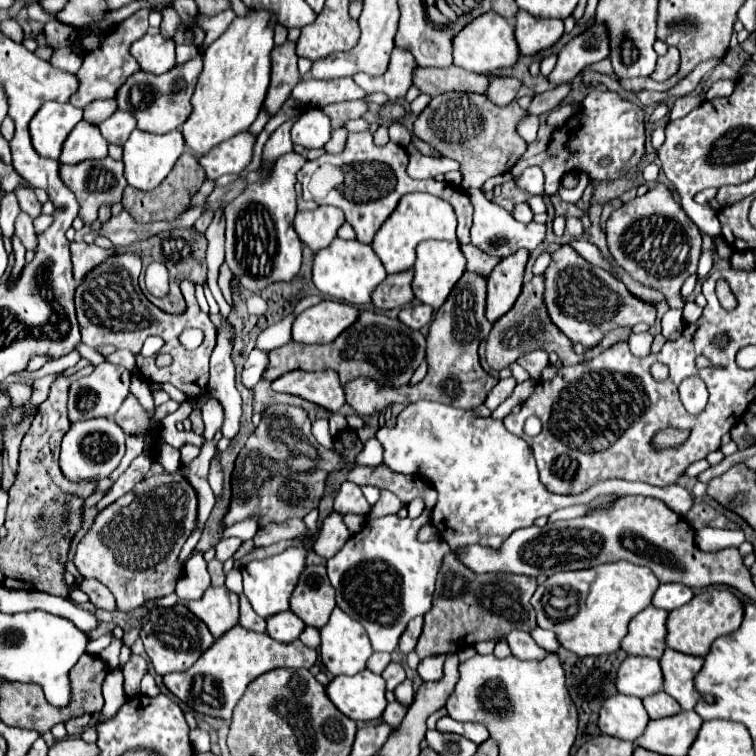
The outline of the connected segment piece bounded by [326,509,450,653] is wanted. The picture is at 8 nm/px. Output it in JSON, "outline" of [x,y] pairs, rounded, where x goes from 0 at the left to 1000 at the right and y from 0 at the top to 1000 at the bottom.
{"outline":[[[561,676],[553,687],[529,687],[526,681],[508,681],[500,687],[484,687],[481,700],[471,708],[466,708],[458,721],[431,742],[434,763],[439,776],[444,779],[444,798],[447,803],[460,811],[466,819],[476,821],[481,832],[487,835],[487,843],[492,848],[495,861],[511,861],[519,864],[526,856],[529,840],[537,835],[540,824],[553,816],[563,813],[571,806],[571,787],[577,776],[577,761],[585,750],[587,734],[595,729],[593,718],[587,713],[574,713],[566,718],[553,716],[553,702],[558,694],[569,692],[571,676]]]}

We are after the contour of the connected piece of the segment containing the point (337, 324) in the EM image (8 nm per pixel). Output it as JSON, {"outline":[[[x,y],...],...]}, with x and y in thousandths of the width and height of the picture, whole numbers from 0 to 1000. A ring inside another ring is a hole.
{"outline":[[[431,396],[392,419],[386,446],[394,454],[405,456],[439,454],[452,438],[458,438],[466,427],[471,427],[474,417],[476,411],[471,406]]]}

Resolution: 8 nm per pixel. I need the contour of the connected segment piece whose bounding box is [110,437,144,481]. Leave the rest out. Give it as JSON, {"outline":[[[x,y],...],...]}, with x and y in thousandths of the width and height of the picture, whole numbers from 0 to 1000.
{"outline":[[[167,578],[167,602],[161,604],[159,618],[148,626],[146,636],[156,636],[156,631],[169,620],[169,615],[188,599],[188,591],[190,591],[190,583],[185,583],[185,578]]]}

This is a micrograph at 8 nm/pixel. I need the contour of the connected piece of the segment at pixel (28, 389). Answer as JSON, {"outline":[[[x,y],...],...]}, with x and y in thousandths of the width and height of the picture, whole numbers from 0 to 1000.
{"outline":[[[16,507],[11,512],[11,519],[16,525],[17,537],[29,537],[44,521],[44,511],[36,511],[29,507]]]}

